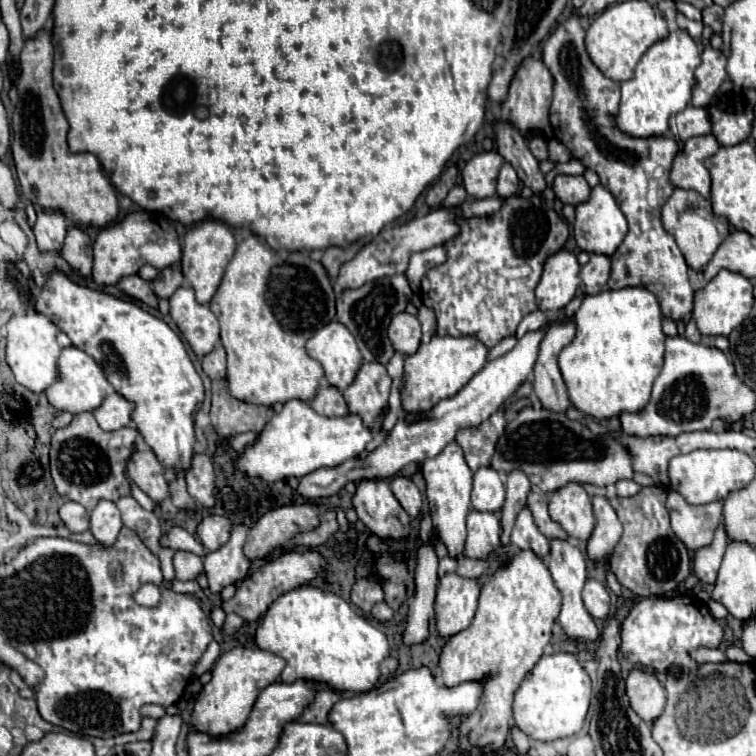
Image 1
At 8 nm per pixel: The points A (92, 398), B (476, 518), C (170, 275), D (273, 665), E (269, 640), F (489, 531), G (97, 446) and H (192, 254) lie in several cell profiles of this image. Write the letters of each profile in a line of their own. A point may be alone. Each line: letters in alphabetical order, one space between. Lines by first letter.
A
B F
C
D
E
G
H

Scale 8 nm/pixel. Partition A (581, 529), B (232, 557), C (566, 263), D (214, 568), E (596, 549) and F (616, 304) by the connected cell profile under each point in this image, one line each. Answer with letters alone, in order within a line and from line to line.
A
B D
C
E
F

